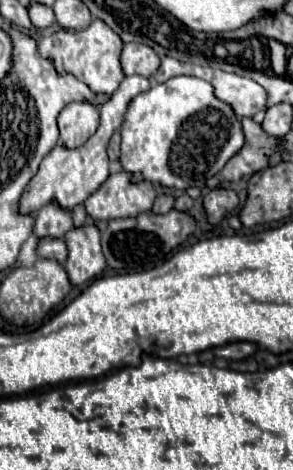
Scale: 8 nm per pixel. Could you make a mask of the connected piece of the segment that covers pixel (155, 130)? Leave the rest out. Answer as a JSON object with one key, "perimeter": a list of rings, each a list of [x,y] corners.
{"perimeter":[[[175,76],[163,84],[155,84],[151,90],[137,94],[125,114],[121,126],[121,164],[131,172],[135,182],[147,178],[149,182],[169,188],[187,190],[189,186],[205,188],[207,176],[215,176],[243,146],[243,130],[233,108],[213,94],[213,86],[195,76]]]}

